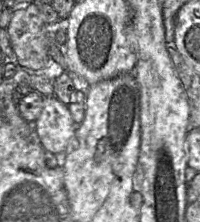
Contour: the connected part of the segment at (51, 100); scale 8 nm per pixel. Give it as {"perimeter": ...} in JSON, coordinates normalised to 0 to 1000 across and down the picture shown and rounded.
{"perimeter":[[[275,432],[220,437],[195,532],[165,559],[210,662],[275,698],[325,698],[375,635],[380,563],[340,473]]]}

